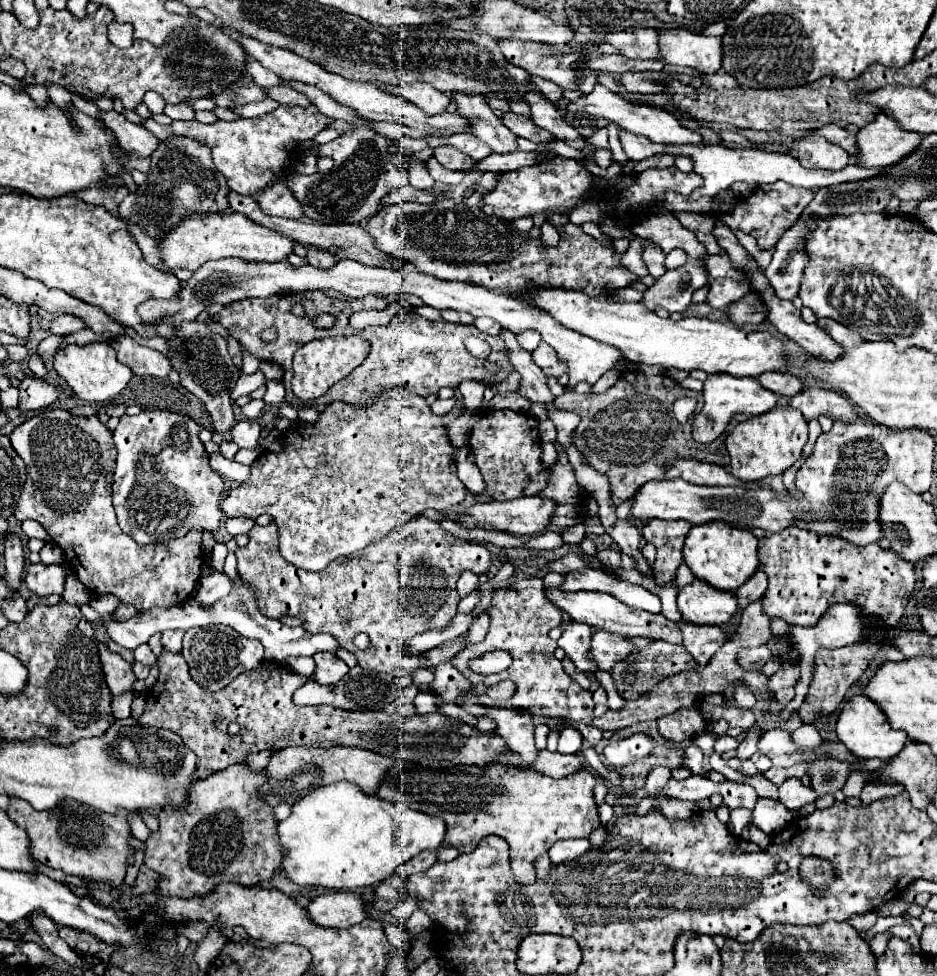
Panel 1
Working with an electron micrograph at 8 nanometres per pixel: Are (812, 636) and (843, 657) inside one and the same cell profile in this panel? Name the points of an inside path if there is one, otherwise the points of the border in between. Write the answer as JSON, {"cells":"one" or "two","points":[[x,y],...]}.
{"cells":"two","points":[[798,711],[806,699],[807,691],[810,689],[815,667],[815,655],[820,650],[848,647],[852,644],[865,642],[871,637]]}

